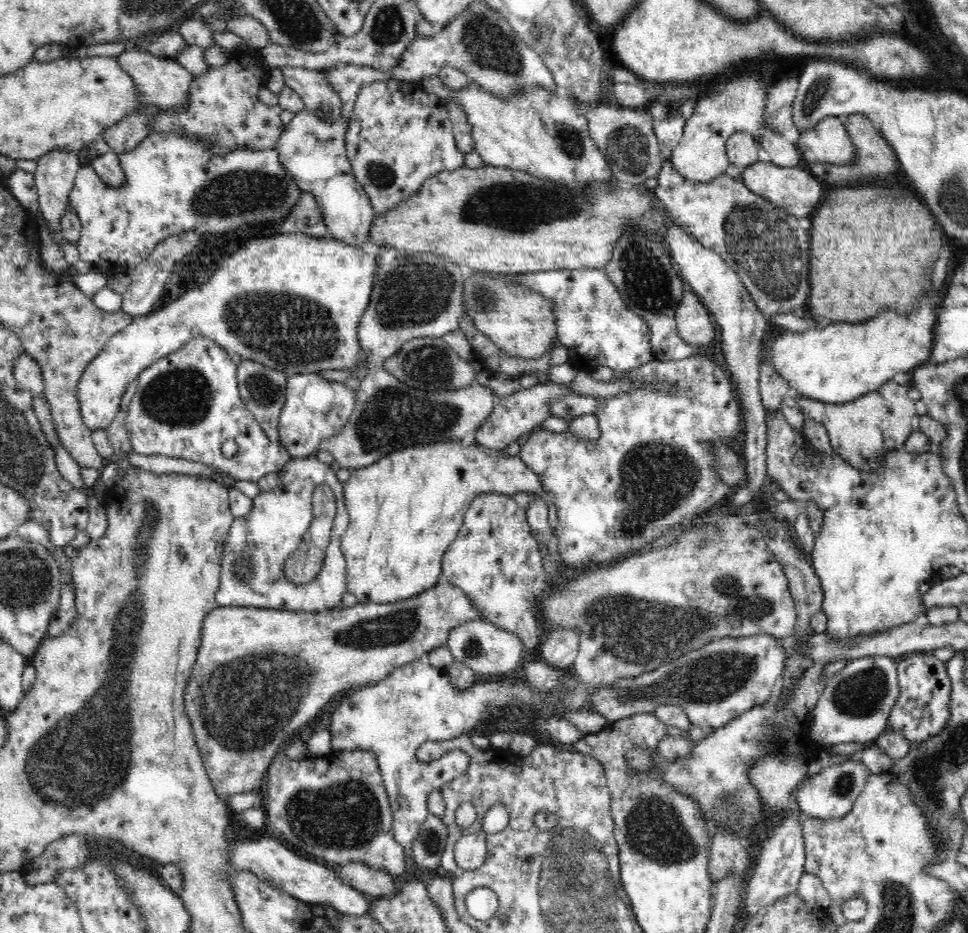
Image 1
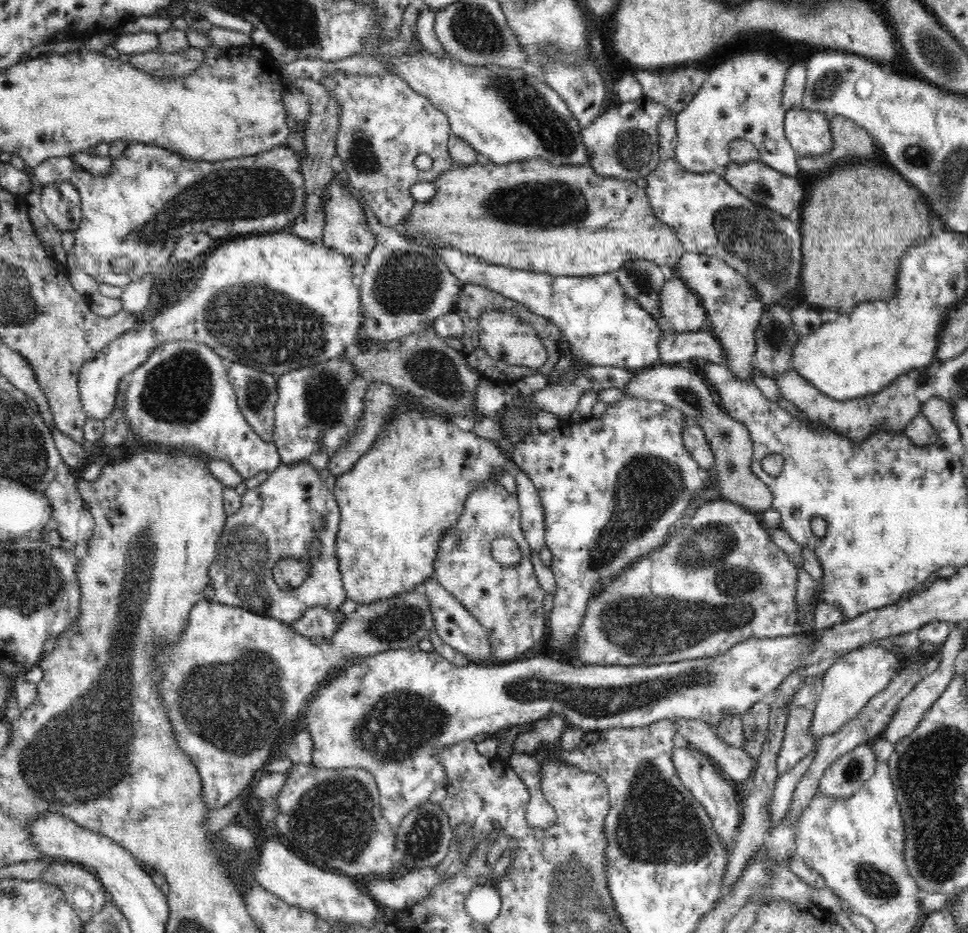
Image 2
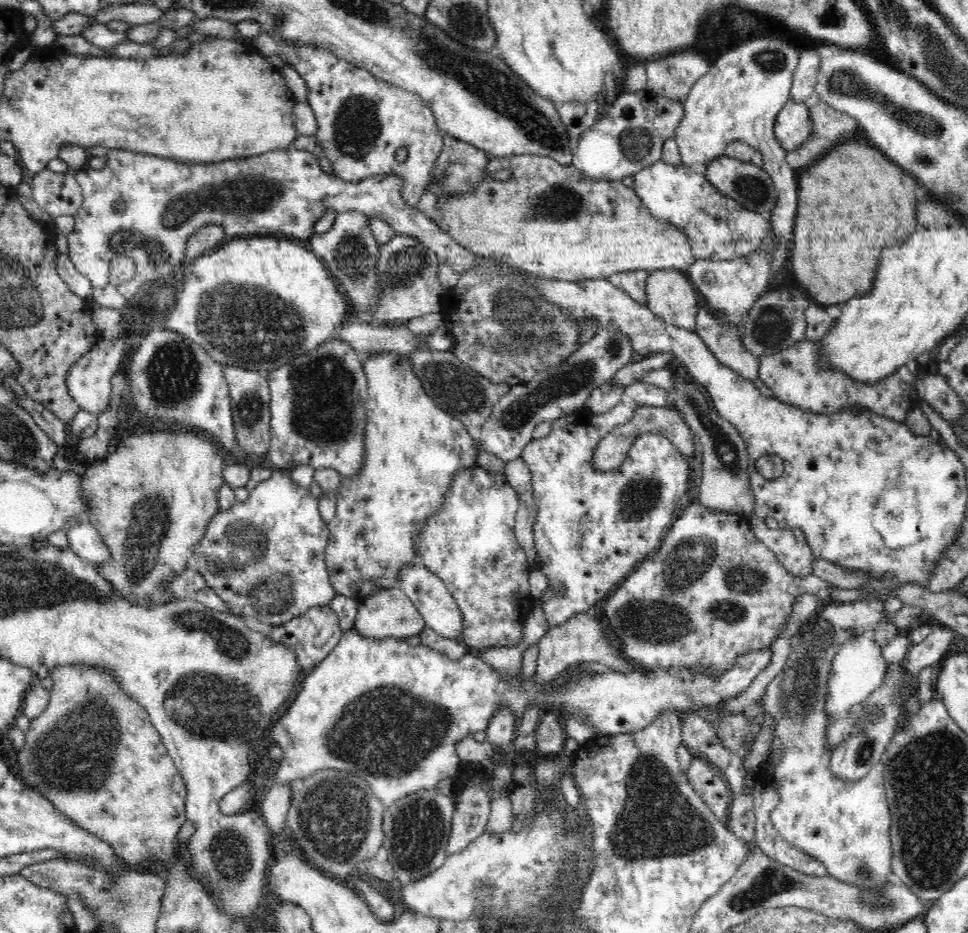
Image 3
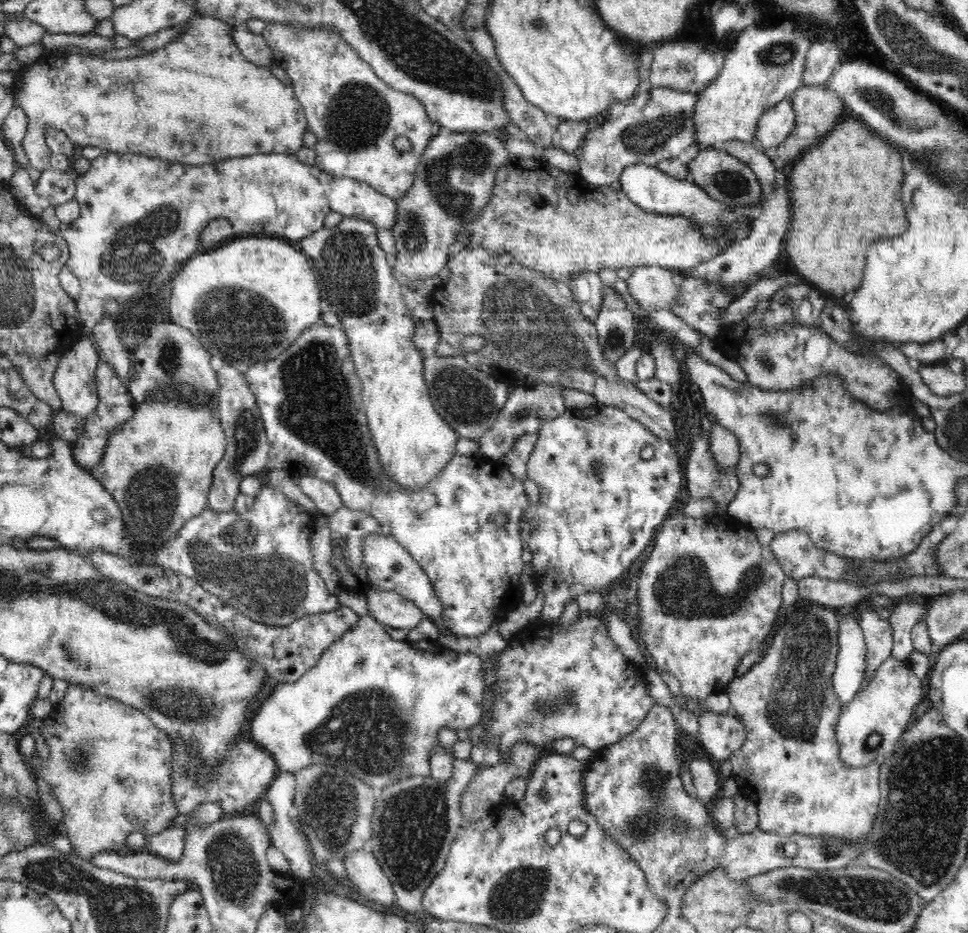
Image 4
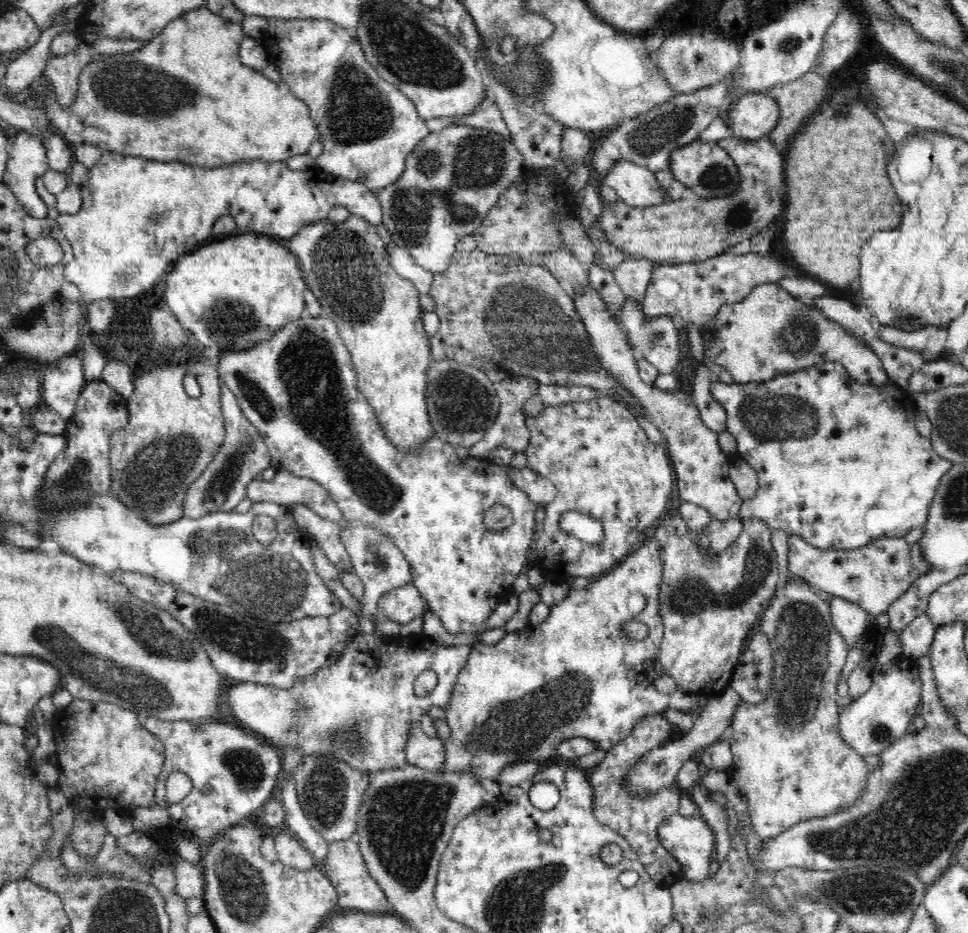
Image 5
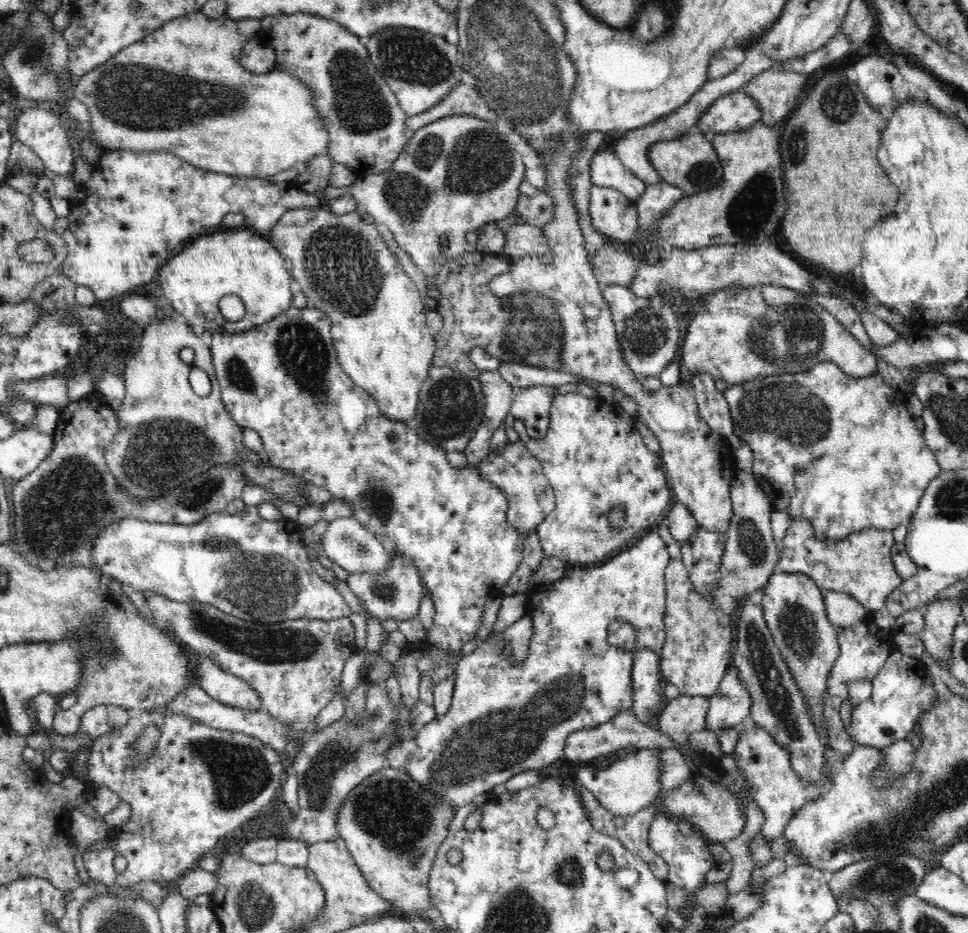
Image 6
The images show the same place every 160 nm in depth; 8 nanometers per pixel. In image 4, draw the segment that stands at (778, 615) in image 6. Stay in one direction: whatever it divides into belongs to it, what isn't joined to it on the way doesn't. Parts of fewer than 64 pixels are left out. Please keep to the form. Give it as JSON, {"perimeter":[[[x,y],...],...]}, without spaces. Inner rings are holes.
{"perimeter":[[[800,597],[793,608],[784,612],[776,622],[758,662],[743,676],[736,676],[724,689],[728,693],[732,712],[746,729],[742,746],[730,755],[731,774],[740,791],[756,801],[758,827],[762,832],[781,835],[802,833],[861,843],[862,838],[871,833],[878,814],[880,765],[876,761],[860,768],[844,765],[835,737],[841,713],[841,704],[832,684],[839,650],[839,614],[837,610]],[[792,794],[797,801],[787,801]]]}

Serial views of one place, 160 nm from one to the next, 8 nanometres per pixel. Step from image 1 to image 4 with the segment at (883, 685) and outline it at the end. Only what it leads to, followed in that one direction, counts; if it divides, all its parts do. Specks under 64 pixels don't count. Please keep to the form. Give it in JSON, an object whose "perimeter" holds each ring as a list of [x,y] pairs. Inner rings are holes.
{"perimeter":[[[843,610],[843,613],[839,614],[839,632],[838,632],[838,644],[839,650],[836,658],[836,669],[832,678],[833,689],[838,695],[841,705],[845,705],[850,702],[862,688],[862,681],[866,676],[866,653],[867,644],[865,643],[865,636],[862,627],[858,625],[856,619],[845,616],[847,611]]]}

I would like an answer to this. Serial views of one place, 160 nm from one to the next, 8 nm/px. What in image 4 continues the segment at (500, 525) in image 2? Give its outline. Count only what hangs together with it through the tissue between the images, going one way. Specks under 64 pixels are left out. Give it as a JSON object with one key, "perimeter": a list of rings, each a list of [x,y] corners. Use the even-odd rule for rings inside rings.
{"perimeter":[[[315,322],[312,326],[308,326],[298,338],[292,342],[288,350],[284,350],[278,358],[274,360],[258,361],[244,372],[244,378],[248,388],[256,397],[256,404],[260,409],[260,414],[265,426],[265,431],[270,443],[269,465],[270,469],[283,468],[289,471],[292,475],[300,476],[315,476],[326,482],[331,482],[334,488],[338,490],[341,496],[343,506],[350,510],[357,510],[364,514],[371,514],[382,526],[387,526],[392,530],[393,538],[412,556],[415,562],[428,575],[430,583],[433,586],[434,593],[438,597],[438,601],[442,603],[444,614],[439,618],[436,626],[439,630],[444,628],[452,631],[456,635],[473,637],[481,635],[491,627],[491,624],[500,623],[507,614],[514,610],[515,607],[523,603],[522,599],[522,584],[519,582],[521,572],[525,566],[522,561],[522,553],[525,545],[522,544],[522,516],[524,512],[530,508],[532,504],[528,501],[528,493],[526,493],[525,485],[520,479],[514,477],[506,466],[502,463],[497,463],[483,457],[479,452],[476,455],[461,455],[457,452],[452,455],[451,461],[442,469],[432,480],[423,488],[415,491],[410,491],[406,487],[396,483],[390,479],[390,475],[382,469],[382,463],[378,459],[378,449],[374,446],[370,427],[367,424],[367,416],[365,407],[360,404],[360,396],[356,396],[356,390],[363,390],[361,378],[355,370],[355,363],[351,357],[348,339],[340,326],[330,326],[322,322]],[[496,512],[504,512],[508,516],[508,522],[504,526],[498,526],[488,522],[488,518]]]}

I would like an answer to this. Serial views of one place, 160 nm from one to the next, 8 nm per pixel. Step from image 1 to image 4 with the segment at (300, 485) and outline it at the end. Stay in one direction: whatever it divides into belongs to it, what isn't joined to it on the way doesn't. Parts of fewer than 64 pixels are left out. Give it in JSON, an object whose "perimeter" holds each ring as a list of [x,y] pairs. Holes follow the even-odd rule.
{"perimeter":[[[265,485],[260,494],[256,494],[254,506],[244,514],[235,510],[219,513],[206,508],[189,518],[182,530],[178,530],[178,538],[158,546],[154,556],[150,556],[150,563],[195,580],[208,593],[251,619],[272,626],[288,626],[308,614],[322,614],[341,606],[337,594],[328,591],[325,582],[314,569],[314,553],[310,547],[310,538],[315,529],[312,524],[312,513],[274,487]]]}

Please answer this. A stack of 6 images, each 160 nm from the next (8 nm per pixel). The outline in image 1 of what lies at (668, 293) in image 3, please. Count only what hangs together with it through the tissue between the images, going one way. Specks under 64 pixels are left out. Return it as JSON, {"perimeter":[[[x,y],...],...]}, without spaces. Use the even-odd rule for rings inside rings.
{"perimeter":[[[686,285],[678,308],[675,312],[675,321],[679,336],[693,347],[714,346],[714,340],[718,336],[717,324],[702,304],[690,285]]]}

